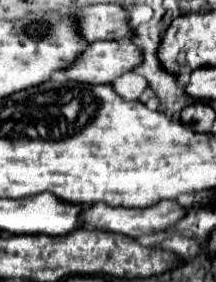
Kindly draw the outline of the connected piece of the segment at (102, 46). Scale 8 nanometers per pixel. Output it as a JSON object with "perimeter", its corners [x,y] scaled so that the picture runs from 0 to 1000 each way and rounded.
{"perimeter":[[[440,145],[347,216],[301,245],[301,266],[329,287],[458,301],[625,245],[653,223],[653,181],[597,145]]]}

